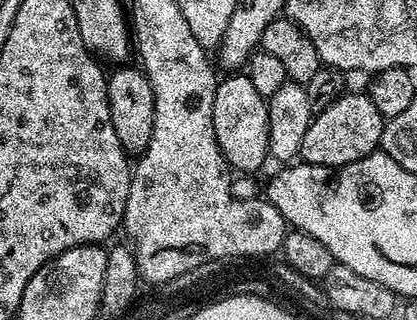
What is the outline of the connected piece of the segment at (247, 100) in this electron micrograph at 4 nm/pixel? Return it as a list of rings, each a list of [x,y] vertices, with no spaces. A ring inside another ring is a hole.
[[[233,72],[222,77],[217,83],[215,96],[215,136],[219,140],[219,148],[225,161],[234,171],[242,170],[249,174],[264,164],[269,152],[269,103],[266,98],[255,92],[255,84],[251,84],[248,73]]]

